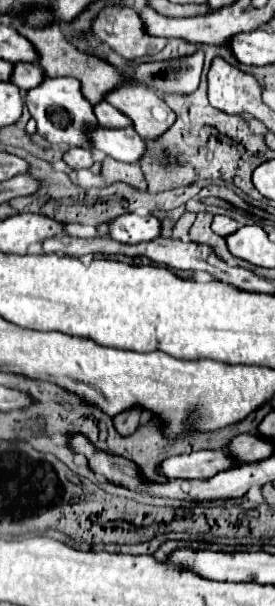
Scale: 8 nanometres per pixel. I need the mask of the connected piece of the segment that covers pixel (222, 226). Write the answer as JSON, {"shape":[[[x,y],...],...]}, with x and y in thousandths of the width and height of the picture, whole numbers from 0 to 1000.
{"shape":[[[785,355],[778,365],[771,365],[771,381],[793,384],[800,391],[829,391],[836,384],[858,384],[865,381],[865,368],[844,358]]]}

